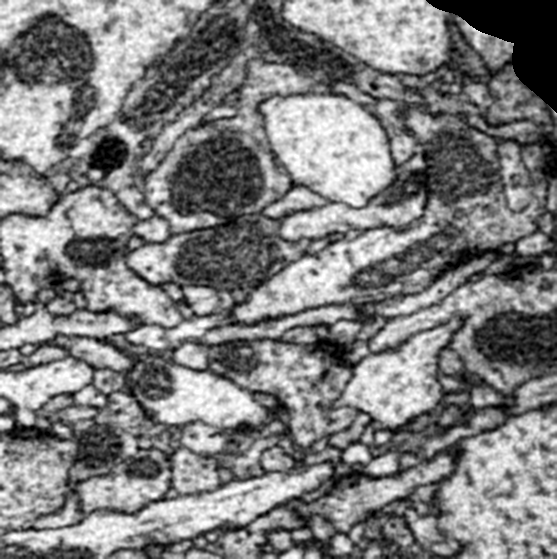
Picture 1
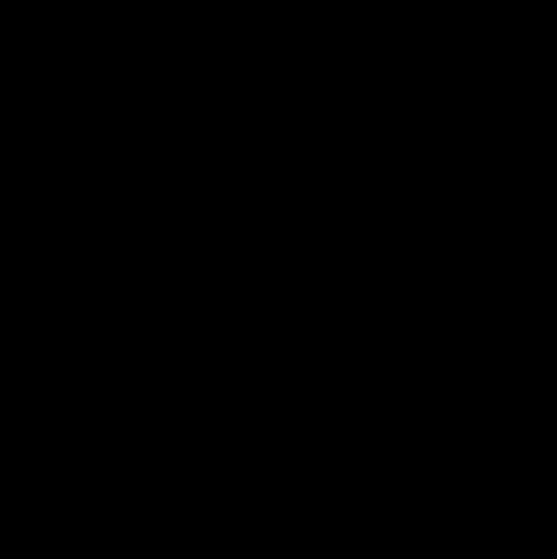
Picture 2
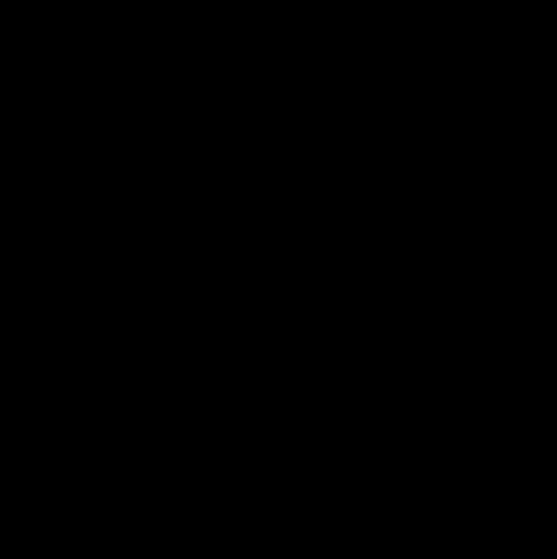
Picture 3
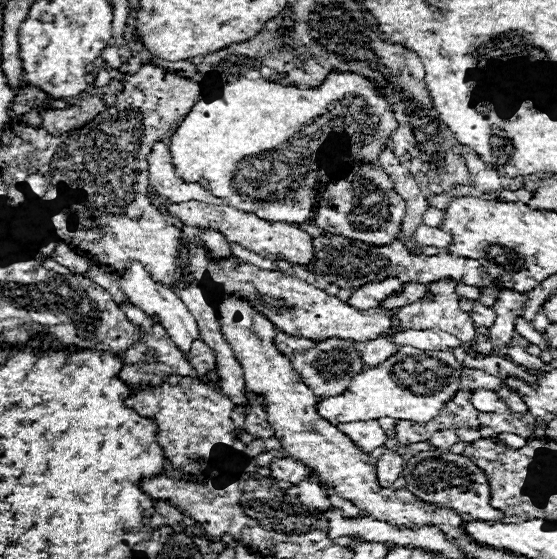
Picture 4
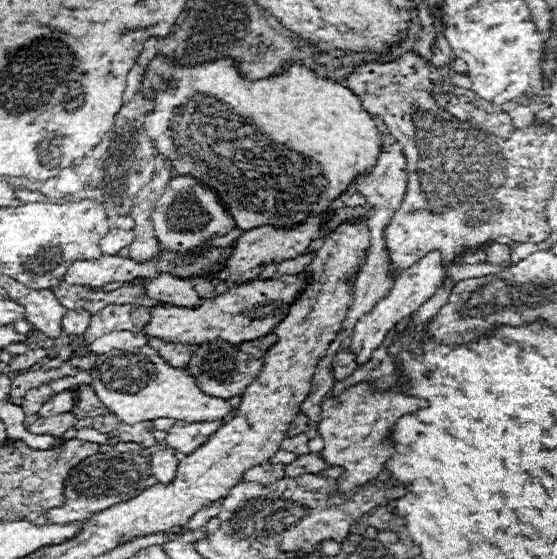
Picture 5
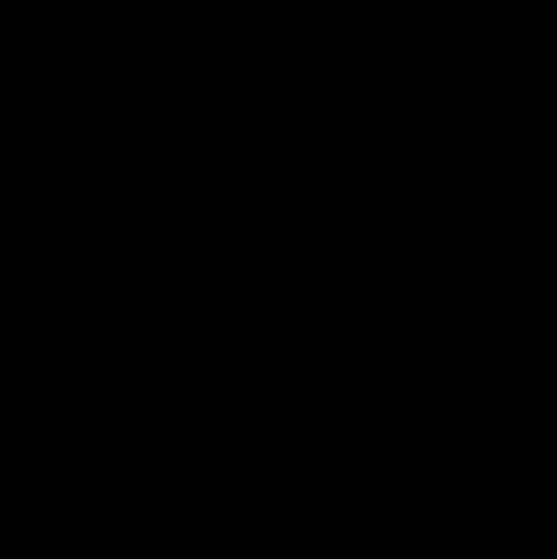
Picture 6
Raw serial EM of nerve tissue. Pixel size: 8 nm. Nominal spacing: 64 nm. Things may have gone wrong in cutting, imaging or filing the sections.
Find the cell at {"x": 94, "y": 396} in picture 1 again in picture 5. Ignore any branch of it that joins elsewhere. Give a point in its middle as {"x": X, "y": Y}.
{"x": 61, "y": 403}

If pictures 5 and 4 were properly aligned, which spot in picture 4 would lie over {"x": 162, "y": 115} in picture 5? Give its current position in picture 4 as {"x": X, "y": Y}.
{"x": 394, "y": 115}

